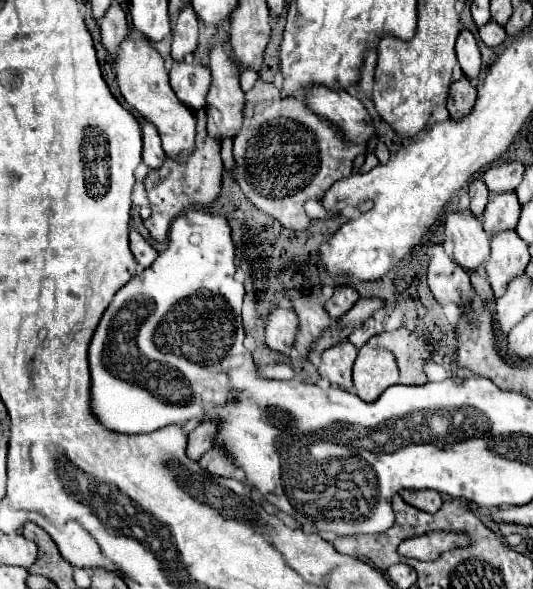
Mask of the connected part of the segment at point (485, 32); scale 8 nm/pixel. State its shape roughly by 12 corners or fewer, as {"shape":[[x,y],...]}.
{"shape":[[495,22],[479,28],[479,38],[489,48],[507,40],[505,28]]}

